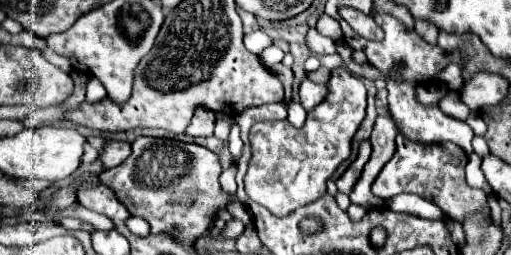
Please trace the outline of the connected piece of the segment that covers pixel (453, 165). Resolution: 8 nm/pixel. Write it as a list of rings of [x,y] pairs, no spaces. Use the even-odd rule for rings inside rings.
[[[397,136],[395,156],[387,162],[387,166],[377,176],[373,184],[373,192],[383,200],[395,194],[419,194],[435,202],[445,212],[445,216],[463,222],[463,216],[471,216],[473,212],[490,212],[487,196],[481,192],[483,190],[467,186],[465,164],[467,164],[467,154],[451,142],[423,146],[423,144],[405,140],[403,136]]]

